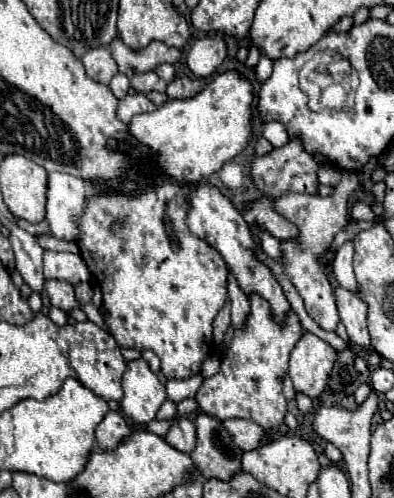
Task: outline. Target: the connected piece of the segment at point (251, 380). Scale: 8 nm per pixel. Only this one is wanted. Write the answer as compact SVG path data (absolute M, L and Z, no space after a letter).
M252 292L248 294L248 302L250 314L244 320L244 328L234 332L220 370L202 382L196 400L200 408L214 418L220 418L220 412L228 412L232 418L250 418L258 422L262 428L266 428L264 442L268 442L268 434L282 424L286 414L282 378L288 372L288 356L304 330L296 312L290 310L290 314L286 314L286 322L278 324L272 318L272 308L266 298Z

